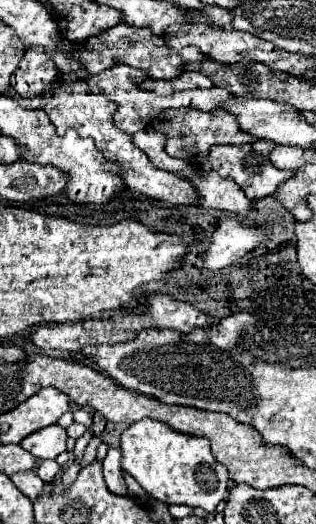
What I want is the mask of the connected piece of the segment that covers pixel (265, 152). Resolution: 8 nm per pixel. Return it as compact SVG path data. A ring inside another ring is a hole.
M257 140L253 144L241 144L241 146L231 146L231 144L213 146L209 150L209 154L205 156L205 160L201 162L201 168L205 172L213 170L223 178L225 176L233 178L249 200L257 200L257 198L273 194L281 182L285 182L285 180L289 180L289 176L293 176L293 172L285 172L285 170L273 168L273 164L269 164L269 148L273 148L273 146L275 144L271 140Z

